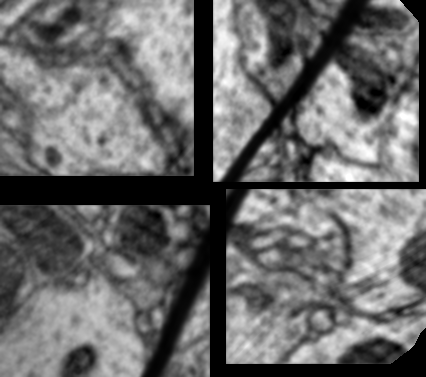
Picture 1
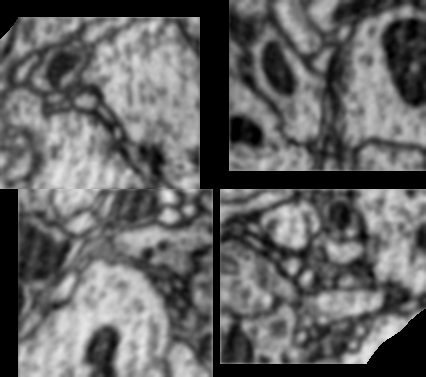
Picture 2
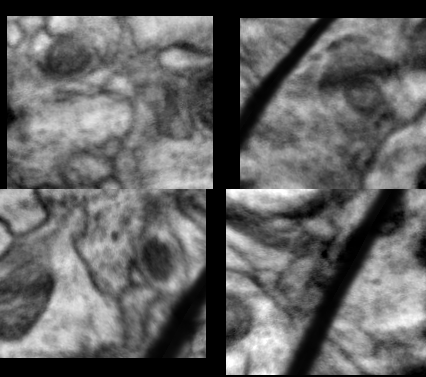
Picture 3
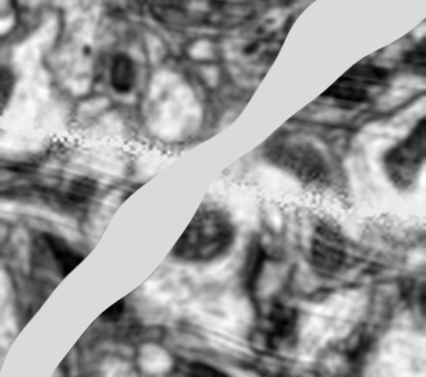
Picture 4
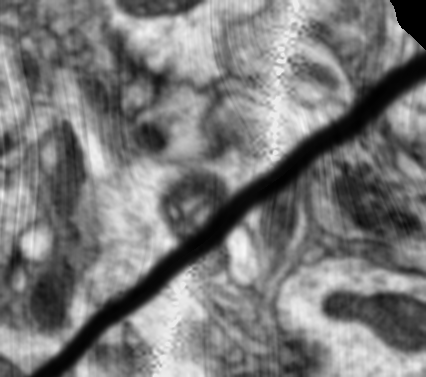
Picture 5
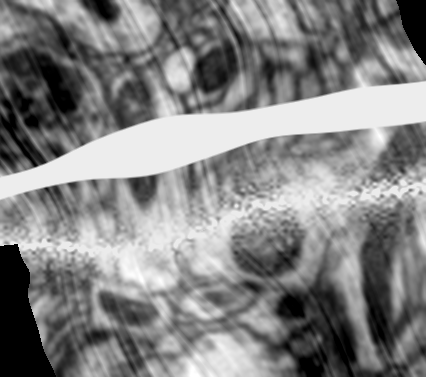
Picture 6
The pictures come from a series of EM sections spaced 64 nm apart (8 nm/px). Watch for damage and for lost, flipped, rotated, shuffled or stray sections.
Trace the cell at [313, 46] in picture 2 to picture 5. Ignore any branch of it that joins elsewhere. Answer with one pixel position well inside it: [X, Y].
[41, 118]

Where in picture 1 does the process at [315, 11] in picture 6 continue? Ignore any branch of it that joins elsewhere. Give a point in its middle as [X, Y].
[12, 116]

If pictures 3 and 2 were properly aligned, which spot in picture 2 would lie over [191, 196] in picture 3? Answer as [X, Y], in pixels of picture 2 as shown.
[359, 278]

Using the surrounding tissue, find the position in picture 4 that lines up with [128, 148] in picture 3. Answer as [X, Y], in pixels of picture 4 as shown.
[364, 340]

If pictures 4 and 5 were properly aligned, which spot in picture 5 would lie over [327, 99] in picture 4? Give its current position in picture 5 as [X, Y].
[345, 195]

